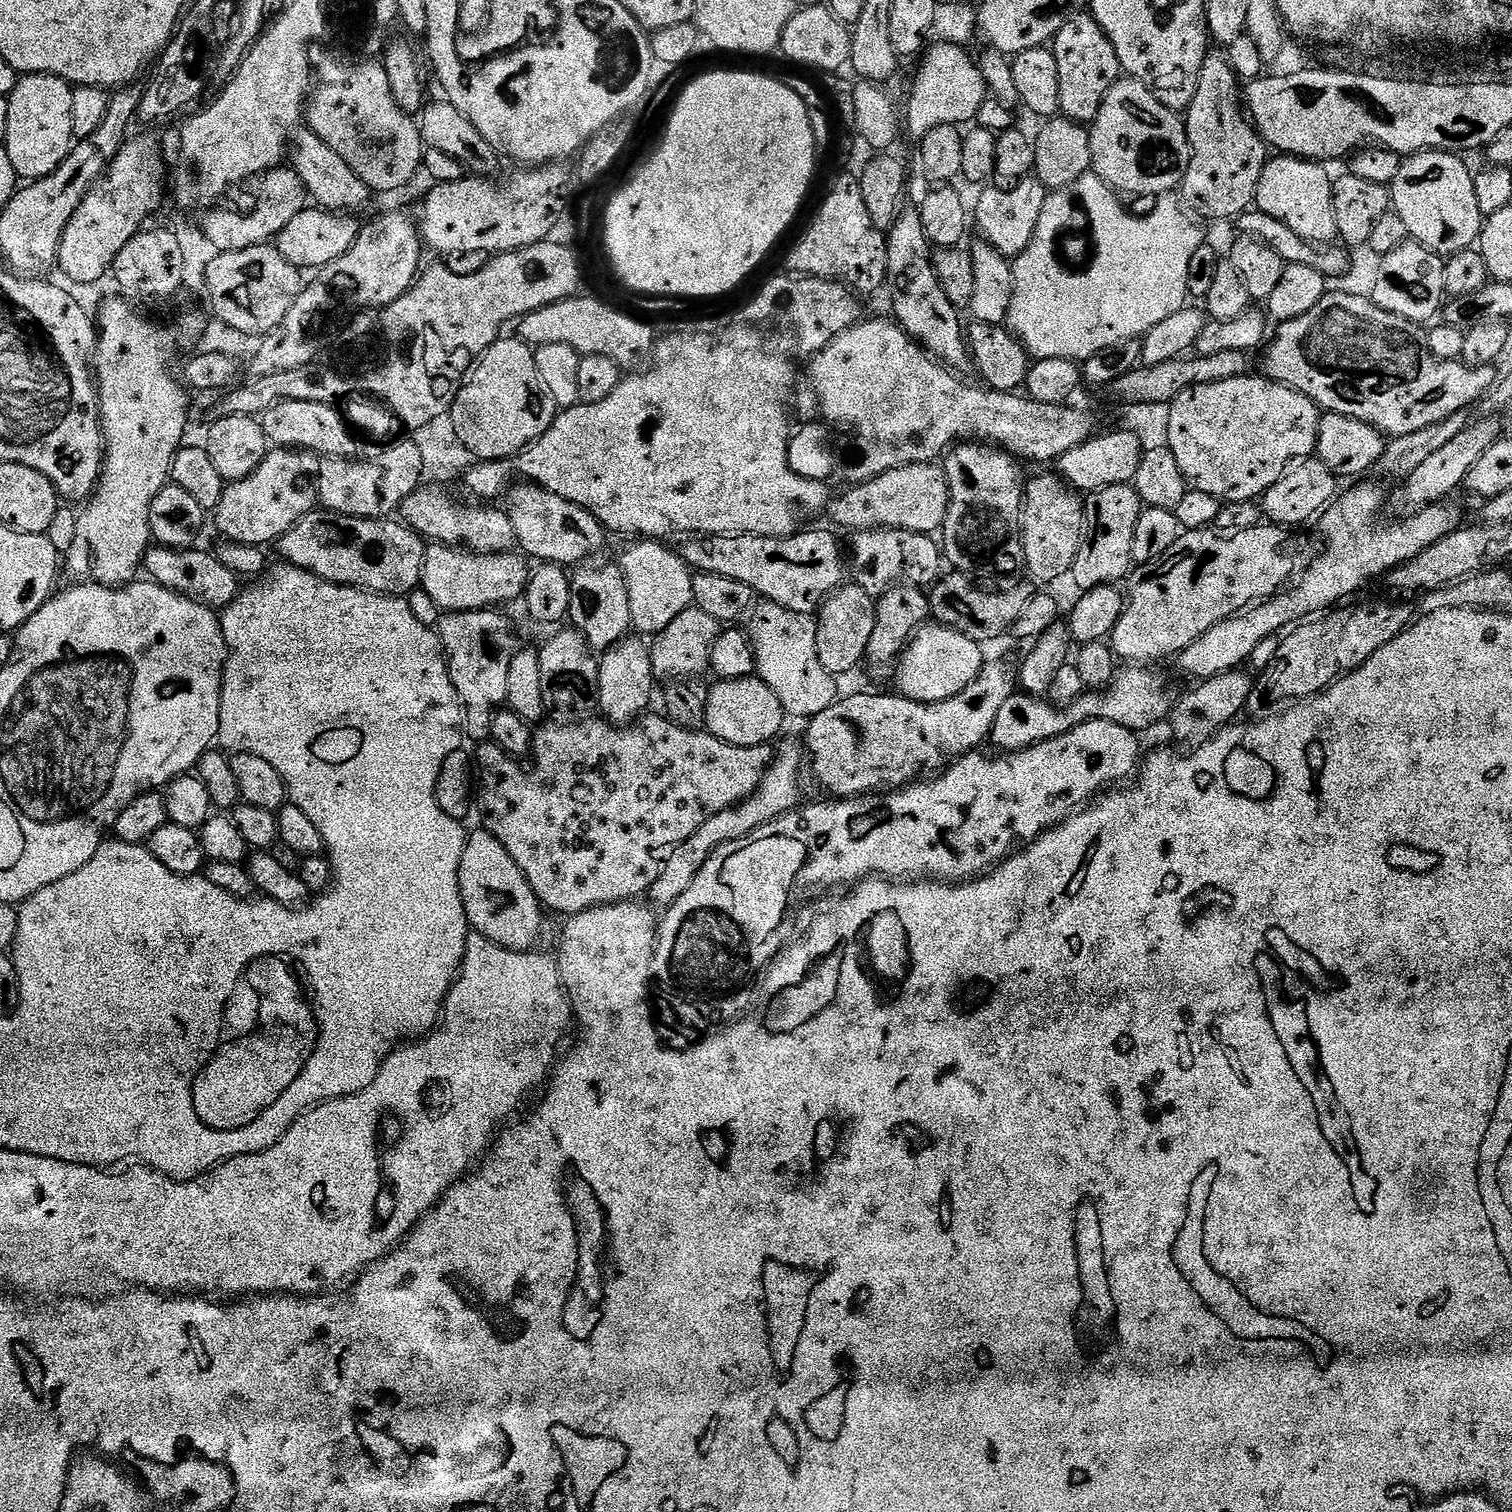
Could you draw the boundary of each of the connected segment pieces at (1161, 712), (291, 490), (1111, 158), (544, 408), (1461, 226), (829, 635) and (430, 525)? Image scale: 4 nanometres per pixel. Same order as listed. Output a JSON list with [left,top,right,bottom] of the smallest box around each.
[[990,666,1170,751],[214,447,318,546],[1091,78,1192,198],[450,338,558,462],[1390,150,1482,258],[815,582,876,678],[398,488,517,552]]

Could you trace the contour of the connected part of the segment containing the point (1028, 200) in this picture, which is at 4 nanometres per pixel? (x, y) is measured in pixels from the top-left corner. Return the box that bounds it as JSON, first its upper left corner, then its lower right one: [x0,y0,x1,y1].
[974,176,1050,258]

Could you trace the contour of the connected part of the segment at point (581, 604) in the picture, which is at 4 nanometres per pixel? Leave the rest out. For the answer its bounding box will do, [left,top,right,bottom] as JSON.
[567,562,633,650]

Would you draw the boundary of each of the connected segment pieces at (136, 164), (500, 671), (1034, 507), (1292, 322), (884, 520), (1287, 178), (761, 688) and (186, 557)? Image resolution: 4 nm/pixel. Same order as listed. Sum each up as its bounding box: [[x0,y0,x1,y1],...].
[[59,136,166,284],[438,611,518,742],[1020,475,1084,580],[1263,291,1497,437],[832,462,948,533],[1255,154,1338,246],[704,676,786,748],[143,546,242,610]]

